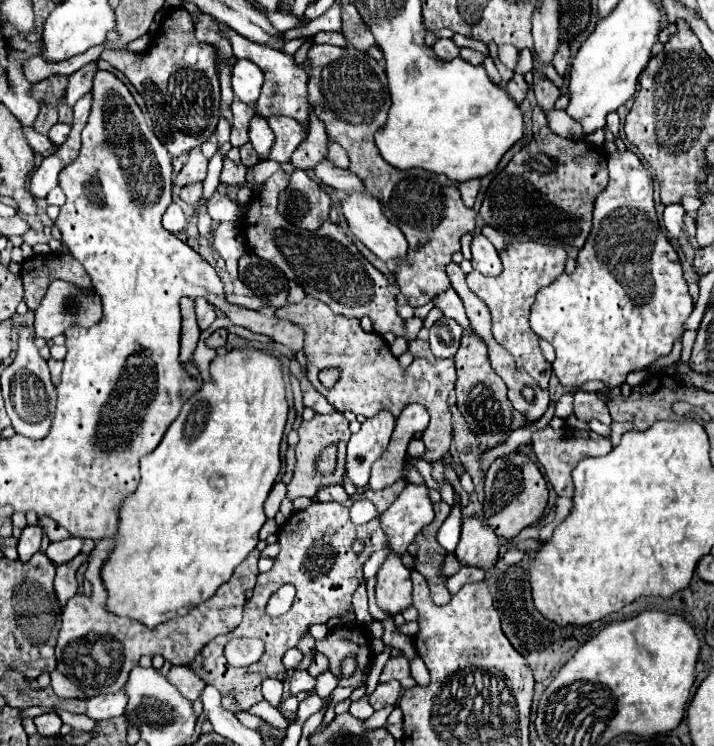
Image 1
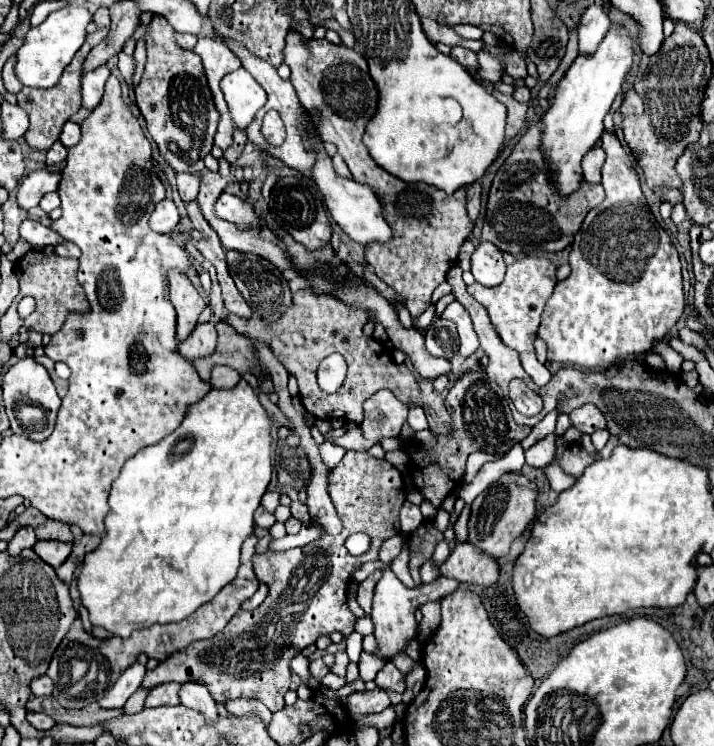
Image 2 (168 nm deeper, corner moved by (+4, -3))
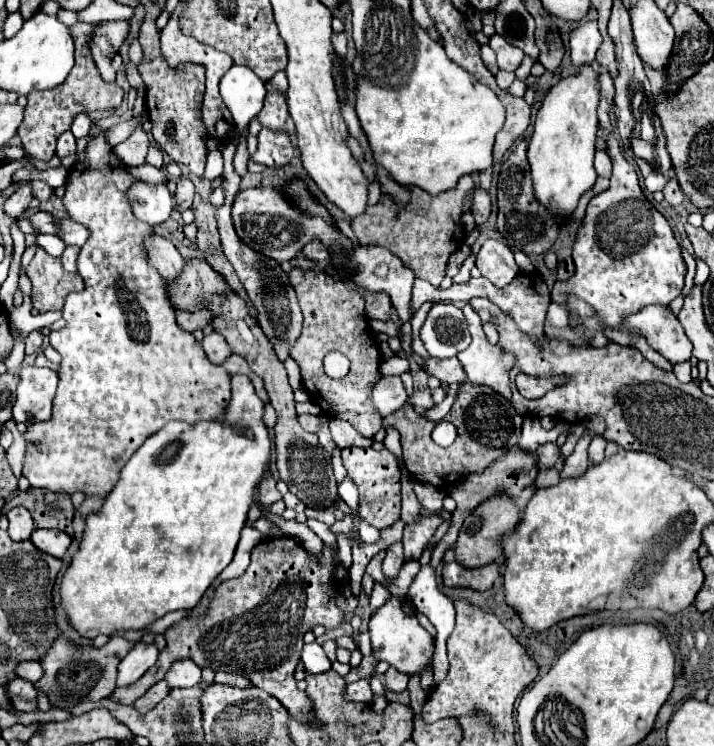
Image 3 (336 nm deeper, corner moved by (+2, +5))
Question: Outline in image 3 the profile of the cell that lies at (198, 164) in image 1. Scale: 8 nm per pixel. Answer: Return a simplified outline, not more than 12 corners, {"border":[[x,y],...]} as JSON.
{"border":[[180,176],[176,202],[190,208],[194,200],[194,184],[188,176]]}

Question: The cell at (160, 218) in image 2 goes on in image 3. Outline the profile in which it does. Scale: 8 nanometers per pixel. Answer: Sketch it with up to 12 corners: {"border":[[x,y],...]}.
{"border":[[134,184],[134,214],[152,226],[166,222],[174,198],[164,184]]}

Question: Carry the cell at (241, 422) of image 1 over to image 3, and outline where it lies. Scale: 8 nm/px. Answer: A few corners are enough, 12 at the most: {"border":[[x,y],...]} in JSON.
{"border":[[264,402],[134,452],[60,586],[82,636],[192,610],[270,468]]}

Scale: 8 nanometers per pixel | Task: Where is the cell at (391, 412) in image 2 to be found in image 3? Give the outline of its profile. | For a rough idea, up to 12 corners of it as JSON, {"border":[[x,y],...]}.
{"border":[[400,376],[374,384],[370,400],[386,418],[406,404]]}

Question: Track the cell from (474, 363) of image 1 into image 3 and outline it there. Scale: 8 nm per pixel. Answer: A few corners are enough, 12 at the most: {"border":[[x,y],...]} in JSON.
{"border":[[462,382],[444,420],[410,404],[382,422],[400,432],[410,474],[450,488],[516,446],[524,418],[500,392]]}

